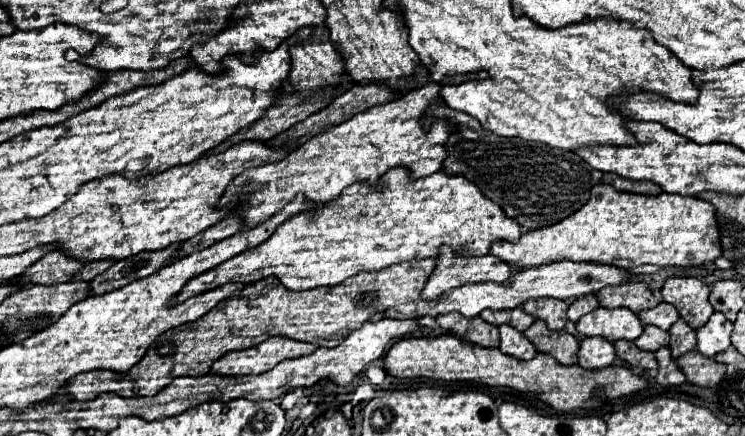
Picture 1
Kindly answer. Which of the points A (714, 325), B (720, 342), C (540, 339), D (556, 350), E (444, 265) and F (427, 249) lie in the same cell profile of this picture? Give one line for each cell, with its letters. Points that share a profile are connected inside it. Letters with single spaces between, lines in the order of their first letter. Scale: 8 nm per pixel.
A B
C D
E
F

